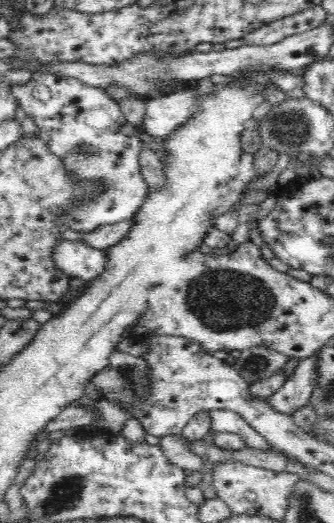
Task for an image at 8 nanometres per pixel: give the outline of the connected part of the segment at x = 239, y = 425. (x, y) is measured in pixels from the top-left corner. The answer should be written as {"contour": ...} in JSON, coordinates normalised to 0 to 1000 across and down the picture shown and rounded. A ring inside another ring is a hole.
{"contour":[[[644,782],[644,784],[620,784],[620,786],[635,803],[638,822],[647,822],[650,826],[692,826],[710,830],[719,834],[722,841],[737,845],[740,855],[823,862],[883,881],[883,876],[874,876],[871,872],[850,868],[850,864],[838,864],[838,860],[820,860],[820,857],[814,857],[814,853],[793,841],[793,837],[787,837],[787,834],[781,834],[781,830],[775,830],[716,790],[680,782]]]}

